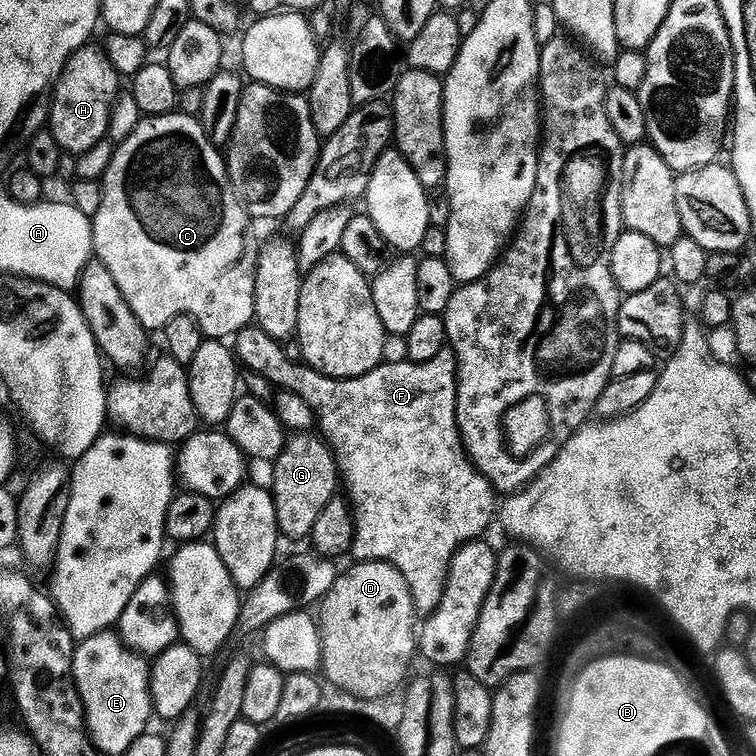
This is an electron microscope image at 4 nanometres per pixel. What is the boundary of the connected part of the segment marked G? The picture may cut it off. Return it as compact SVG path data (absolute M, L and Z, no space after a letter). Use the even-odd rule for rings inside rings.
M300 432L289 437L283 452L272 466L274 470L270 490L275 502L280 532L285 539L307 539L319 516L335 497L335 490L338 490L340 484L335 453L319 435L312 434Z

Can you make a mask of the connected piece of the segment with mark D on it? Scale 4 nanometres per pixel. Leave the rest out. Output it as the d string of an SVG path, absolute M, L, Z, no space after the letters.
M365 560L353 565L349 572L344 570L339 573L333 588L318 608L322 672L328 675L325 676L327 683L358 699L382 700L392 696L405 683L408 663L418 652L416 604L412 601L414 588L396 567L382 560Z

